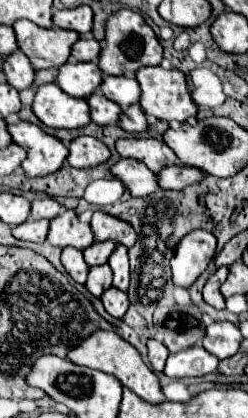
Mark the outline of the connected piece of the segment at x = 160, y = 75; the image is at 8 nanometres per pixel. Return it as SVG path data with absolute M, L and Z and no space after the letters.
M141 67L135 79L141 87L139 105L145 115L153 115L167 123L183 123L189 117L195 117L197 107L191 101L183 71L163 67Z

